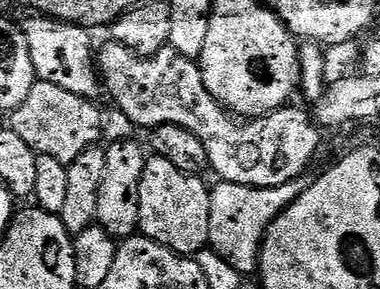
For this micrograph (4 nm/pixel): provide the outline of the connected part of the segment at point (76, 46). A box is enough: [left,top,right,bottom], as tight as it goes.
[22,16,102,99]

